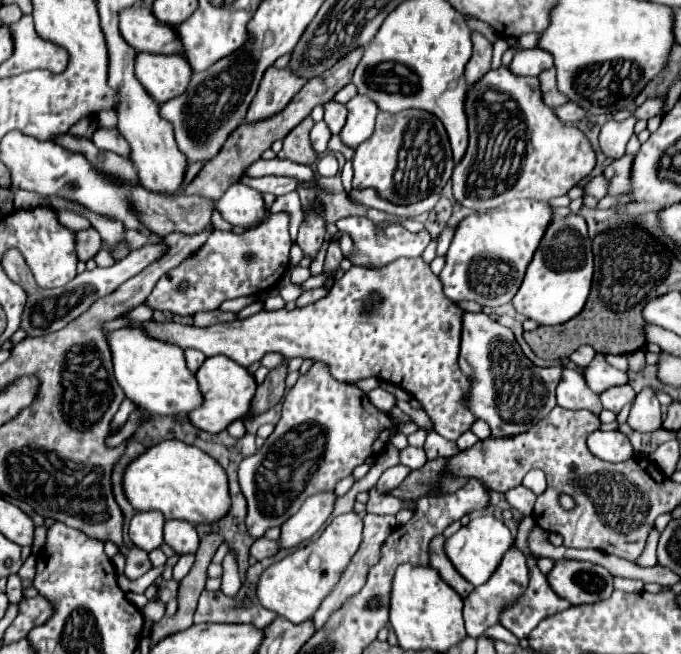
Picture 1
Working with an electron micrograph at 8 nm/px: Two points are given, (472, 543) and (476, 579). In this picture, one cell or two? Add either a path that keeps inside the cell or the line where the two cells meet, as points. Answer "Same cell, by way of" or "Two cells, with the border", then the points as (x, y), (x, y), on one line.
Same cell, by way of (468, 554)

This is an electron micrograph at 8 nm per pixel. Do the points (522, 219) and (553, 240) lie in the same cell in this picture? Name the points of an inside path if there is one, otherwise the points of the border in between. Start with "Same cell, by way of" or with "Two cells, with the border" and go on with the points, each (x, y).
Two cells, with the border (510, 306), (512, 298), (514, 298), (520, 284), (522, 284), (526, 268), (532, 261), (534, 252), (540, 240), (544, 237), (546, 228), (553, 217)

